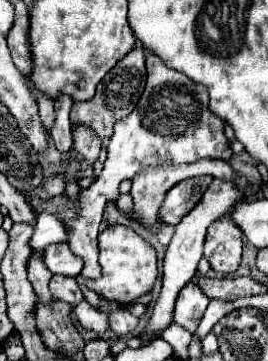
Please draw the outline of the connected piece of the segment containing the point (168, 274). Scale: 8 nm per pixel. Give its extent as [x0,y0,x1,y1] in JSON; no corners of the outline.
[141,179,245,339]

